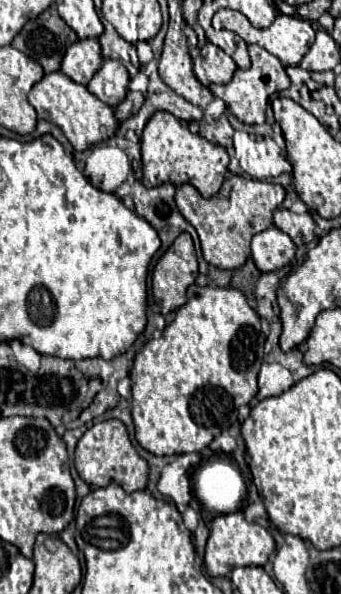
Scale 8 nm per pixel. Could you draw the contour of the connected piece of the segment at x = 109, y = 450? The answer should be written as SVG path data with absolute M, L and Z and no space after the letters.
M119 420L99 422L81 436L75 448L75 468L87 484L93 484L99 488L105 488L111 482L115 482L127 494L131 494L135 490L145 490L147 486L147 462L137 454L137 450L133 448L127 436L125 424Z

